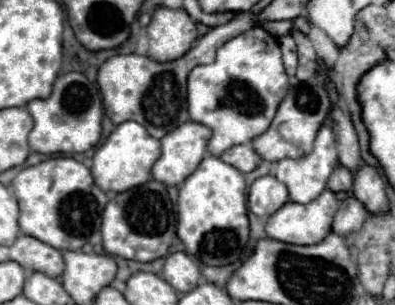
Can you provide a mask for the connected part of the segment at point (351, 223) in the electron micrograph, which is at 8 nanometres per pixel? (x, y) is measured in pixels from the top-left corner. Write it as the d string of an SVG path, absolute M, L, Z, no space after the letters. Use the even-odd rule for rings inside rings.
M349 197L347 201L341 203L337 215L335 215L335 221L333 221L333 233L339 233L343 237L355 233L361 229L361 225L365 223L367 219L367 209L365 205L355 199L355 197Z

